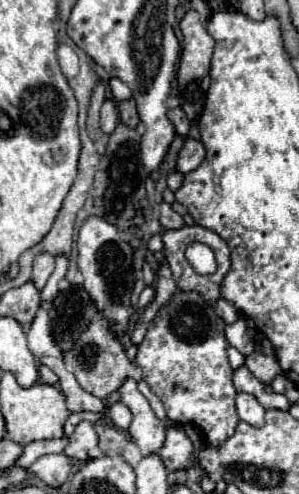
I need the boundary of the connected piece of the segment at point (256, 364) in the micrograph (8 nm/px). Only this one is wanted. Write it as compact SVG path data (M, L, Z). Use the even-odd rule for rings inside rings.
M254 351L250 353L246 359L244 359L244 365L250 369L250 373L254 377L258 377L262 383L270 383L278 373L282 373L278 361L270 355L264 355L260 351Z

